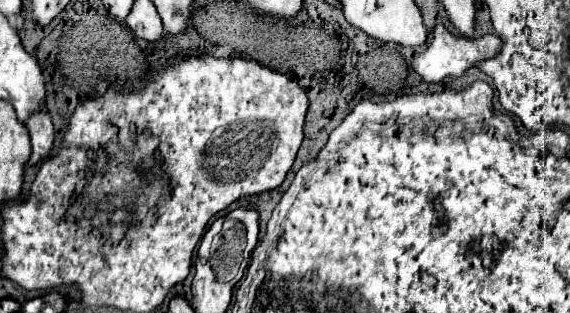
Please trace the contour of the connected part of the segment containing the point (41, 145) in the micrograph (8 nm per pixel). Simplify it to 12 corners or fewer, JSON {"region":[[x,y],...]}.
{"region":[[47,110],[27,120],[31,134],[29,166],[53,150],[53,124]]}

